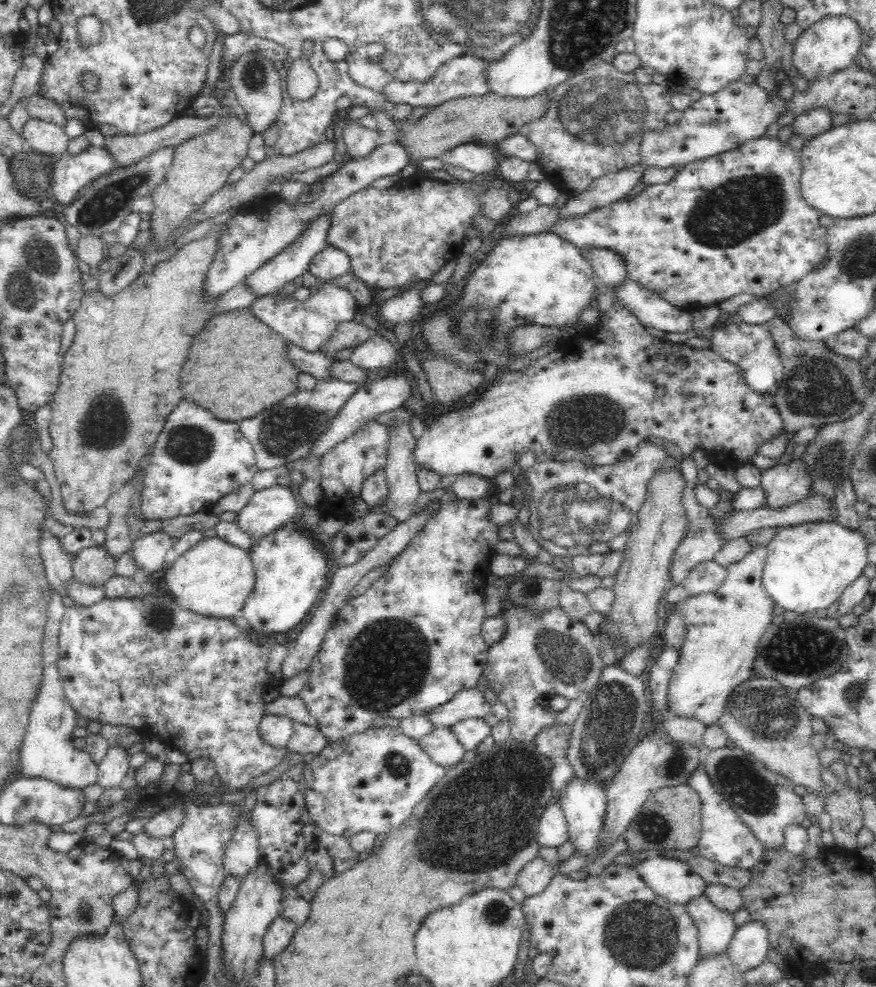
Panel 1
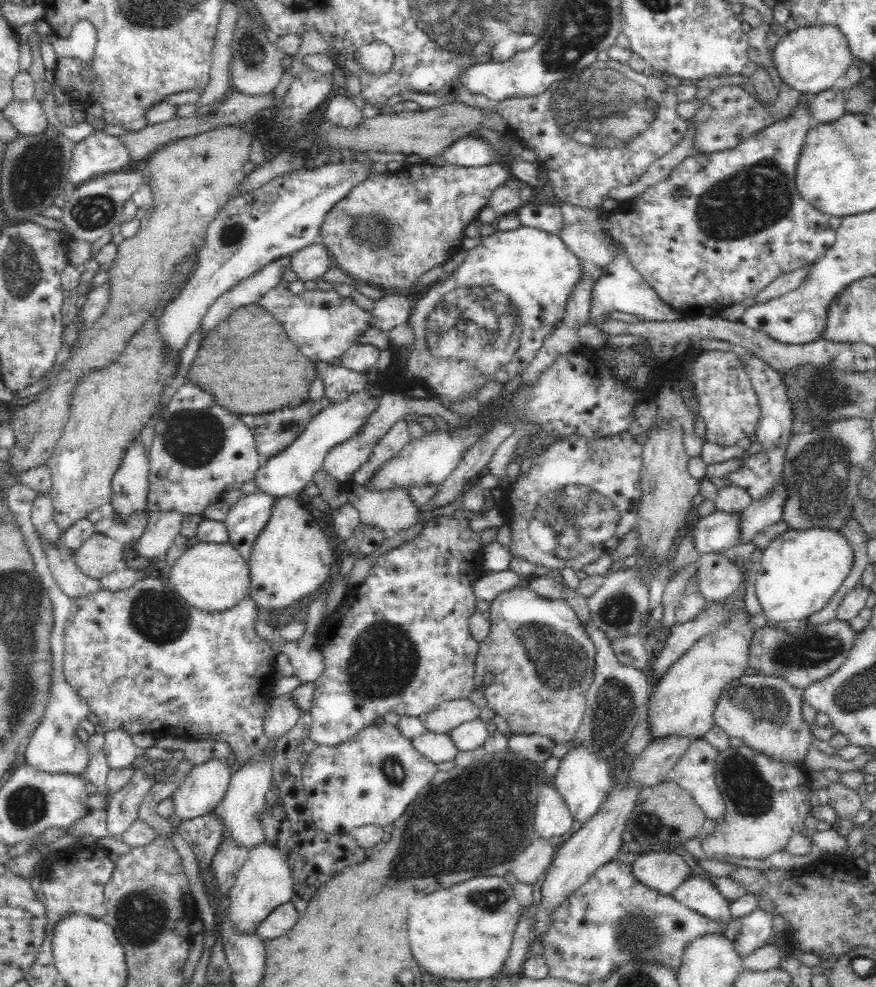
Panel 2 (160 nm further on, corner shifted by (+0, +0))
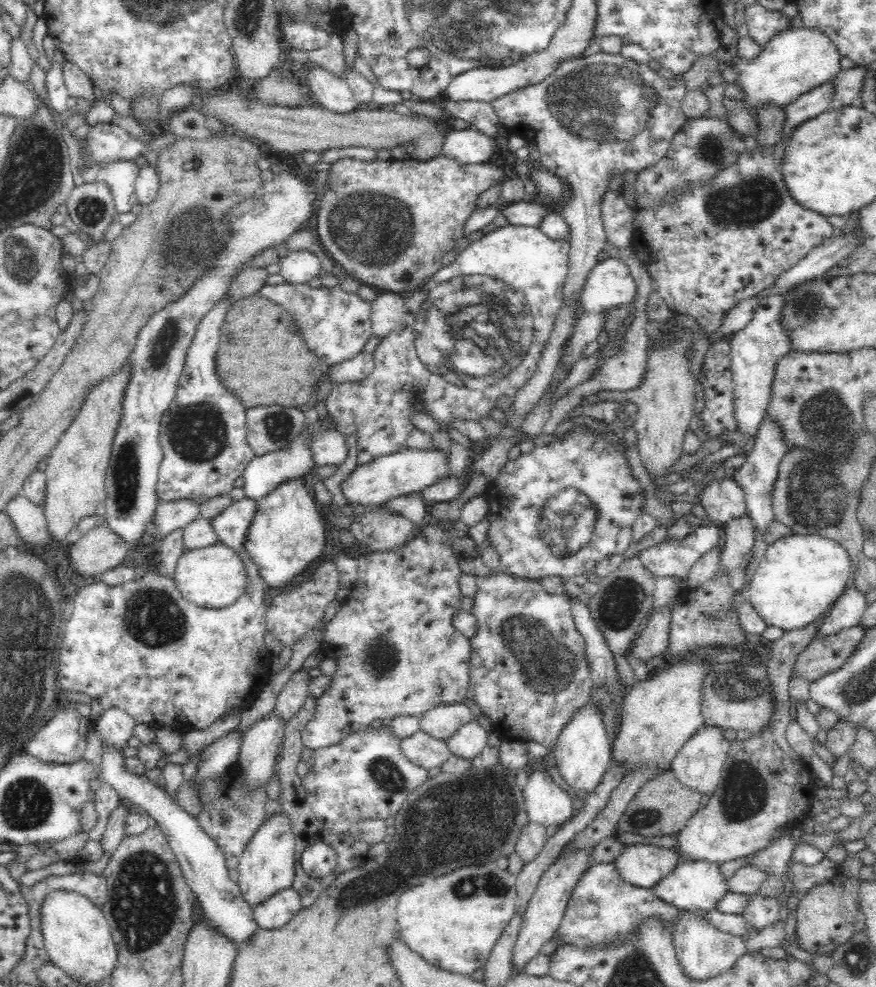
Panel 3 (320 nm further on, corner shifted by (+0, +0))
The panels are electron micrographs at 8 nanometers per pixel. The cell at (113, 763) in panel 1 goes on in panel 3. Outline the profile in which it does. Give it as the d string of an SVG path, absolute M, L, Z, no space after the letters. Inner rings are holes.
M121 706L104 708L98 720L93 724L93 729L110 746L127 748L128 738L133 735L135 720Z

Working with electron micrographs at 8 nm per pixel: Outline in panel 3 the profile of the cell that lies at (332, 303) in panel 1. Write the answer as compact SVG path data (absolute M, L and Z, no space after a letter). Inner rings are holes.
M308 283L304 284L265 284L260 288L258 294L267 298L272 303L284 308L286 315L293 316L296 326L301 332L301 338L310 347L310 350L318 356L324 366L335 365L339 362L344 362L363 351L364 344L373 336L370 320L371 314L371 300L363 299L358 296L358 293L348 293L344 291L339 285L328 287L321 285L319 287L310 287Z

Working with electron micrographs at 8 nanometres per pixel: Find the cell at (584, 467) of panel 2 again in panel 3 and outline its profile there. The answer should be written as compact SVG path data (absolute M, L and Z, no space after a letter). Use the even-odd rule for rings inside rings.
M578 429L577 431L568 431L560 440L548 444L536 444L532 451L521 453L515 460L508 459L497 476L488 482L484 490L487 500L486 544L489 544L498 552L500 557L498 572L522 579L540 580L550 576L574 578L580 575L587 578L587 576L596 572L601 560L611 555L625 553L632 541L632 525L643 510L644 496L640 489L639 480L633 477L632 471L626 463L624 448L624 444L610 446L604 439L600 439L592 433L584 434Z

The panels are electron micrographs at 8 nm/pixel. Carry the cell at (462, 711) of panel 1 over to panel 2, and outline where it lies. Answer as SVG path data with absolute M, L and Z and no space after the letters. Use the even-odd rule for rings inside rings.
M468 698L449 700L422 716L424 728L433 733L449 734L454 727L478 719L479 711Z

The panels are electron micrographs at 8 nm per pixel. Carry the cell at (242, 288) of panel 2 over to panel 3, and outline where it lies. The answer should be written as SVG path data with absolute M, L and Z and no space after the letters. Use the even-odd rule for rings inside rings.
M222 298L205 317L201 318L195 337L185 356L173 404L162 415L160 439L164 456L159 466L157 480L157 493L160 501L193 498L200 505L218 494L228 494L234 486L234 480L238 476L242 476L246 464L255 456L254 451L246 442L246 408L230 390L226 390L222 386L218 374L216 374L221 328L224 316L231 306L231 302Z

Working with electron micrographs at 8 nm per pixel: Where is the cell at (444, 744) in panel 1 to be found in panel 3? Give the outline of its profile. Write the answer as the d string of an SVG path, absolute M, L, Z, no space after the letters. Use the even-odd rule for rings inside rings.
M422 730L400 738L400 751L410 763L426 770L440 767L451 755L445 740L438 740Z

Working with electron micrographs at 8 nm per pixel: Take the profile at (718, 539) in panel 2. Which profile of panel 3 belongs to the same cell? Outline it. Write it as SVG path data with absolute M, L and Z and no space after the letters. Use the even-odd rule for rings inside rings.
M699 525L683 540L664 539L656 546L642 550L639 559L645 570L656 577L687 577L692 566L706 552L719 544L718 526Z

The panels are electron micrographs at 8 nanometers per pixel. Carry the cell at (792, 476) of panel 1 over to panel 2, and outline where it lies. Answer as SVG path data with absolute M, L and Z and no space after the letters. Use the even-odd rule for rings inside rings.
M783 482L776 485L773 493L758 502L751 502L750 506L740 512L740 539L738 546L753 542L768 525L782 521L782 510L788 498L788 489Z

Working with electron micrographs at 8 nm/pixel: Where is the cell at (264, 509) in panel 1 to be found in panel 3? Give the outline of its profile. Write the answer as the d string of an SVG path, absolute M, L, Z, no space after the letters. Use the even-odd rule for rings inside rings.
M243 497L209 520L219 543L236 551L249 566L246 591L230 606L204 608L188 602L175 581L164 576L162 570L156 567L148 569L142 578L134 578L119 586L96 580L74 593L73 613L70 620L63 621L64 638L55 663L57 686L98 698L103 708L121 706L136 723L145 722L153 729L169 726L180 733L204 730L226 710L246 708L271 676L273 659L265 642L267 620L264 594L268 587L258 568L249 563L249 555L243 546L256 512L256 502Z

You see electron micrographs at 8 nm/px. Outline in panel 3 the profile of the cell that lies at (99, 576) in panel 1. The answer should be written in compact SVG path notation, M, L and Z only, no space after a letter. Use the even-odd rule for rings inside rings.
M103 523L71 544L67 556L74 571L85 577L98 577L123 564L129 550L130 546Z

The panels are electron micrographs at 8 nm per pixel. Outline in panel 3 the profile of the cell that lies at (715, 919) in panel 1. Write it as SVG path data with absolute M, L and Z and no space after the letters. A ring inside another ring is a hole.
M681 860L674 866L670 874L661 878L650 889L654 890L656 897L667 905L672 905L683 910L696 910L707 913L714 909L716 902L729 891L727 881L718 869L719 864L704 860L684 861Z

